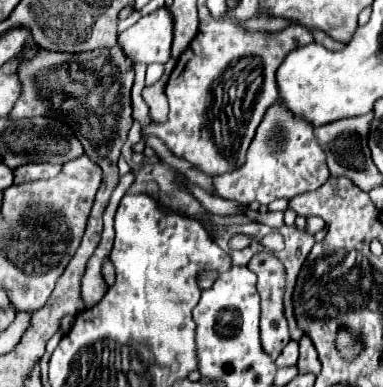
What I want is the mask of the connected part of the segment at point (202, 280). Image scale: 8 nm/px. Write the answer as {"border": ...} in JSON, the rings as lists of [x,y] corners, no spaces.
{"border":[[[203,270],[203,272],[199,272],[199,276],[197,276],[197,286],[201,288],[201,290],[207,290],[207,288],[211,288],[213,286],[213,282],[219,278],[219,272],[215,272],[215,270]]]}

